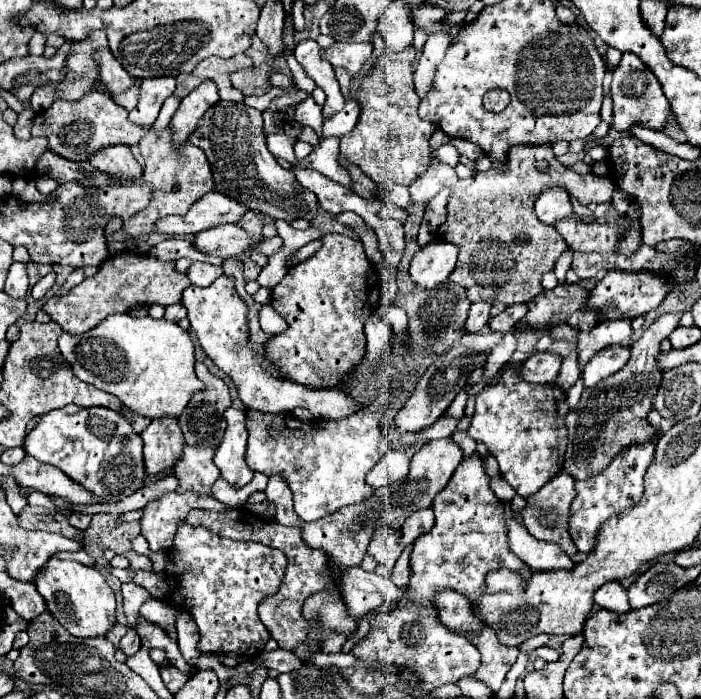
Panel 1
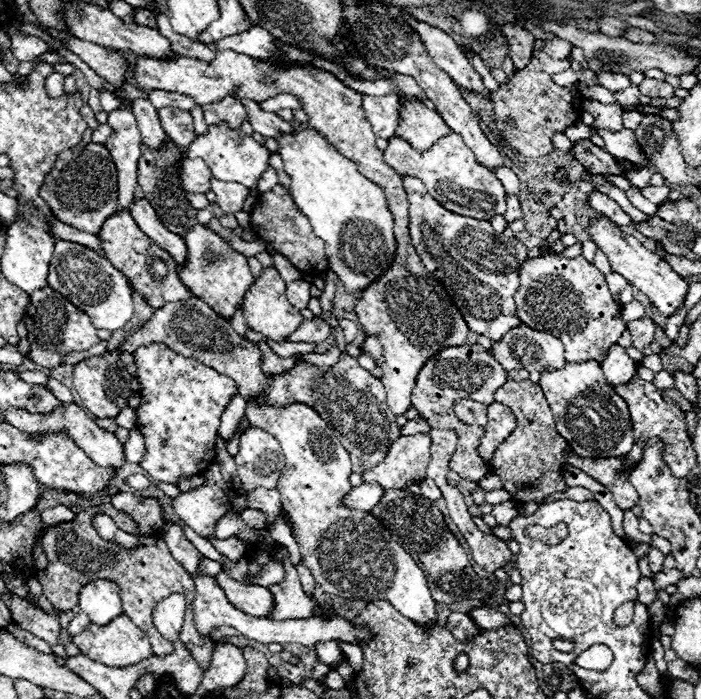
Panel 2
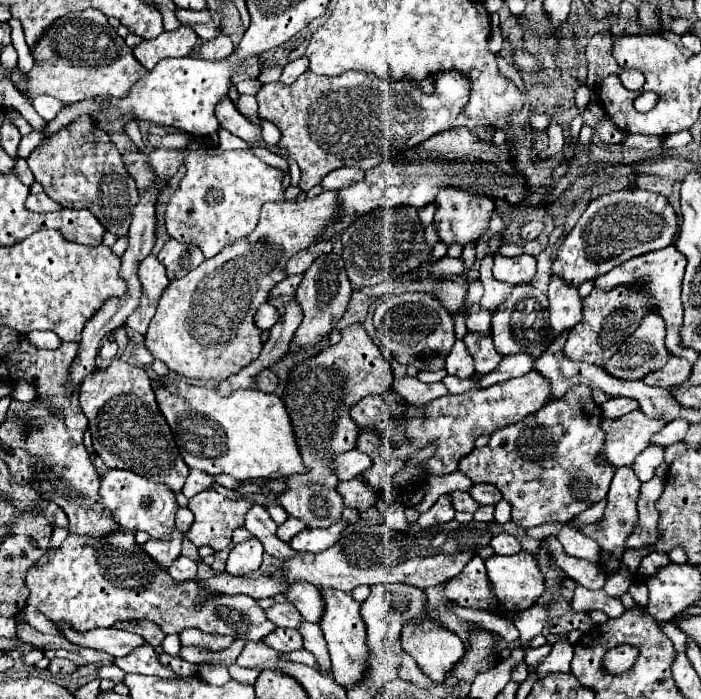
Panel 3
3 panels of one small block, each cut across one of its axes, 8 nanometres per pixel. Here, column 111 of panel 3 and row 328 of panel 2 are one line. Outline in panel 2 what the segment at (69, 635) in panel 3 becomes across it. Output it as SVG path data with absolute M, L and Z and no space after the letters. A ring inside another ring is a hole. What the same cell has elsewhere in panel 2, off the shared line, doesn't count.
M640 318L640 320L634 320L634 322L628 322L626 326L632 334L632 342L634 342L634 348L638 350L644 350L652 340L654 340L654 320L652 318Z

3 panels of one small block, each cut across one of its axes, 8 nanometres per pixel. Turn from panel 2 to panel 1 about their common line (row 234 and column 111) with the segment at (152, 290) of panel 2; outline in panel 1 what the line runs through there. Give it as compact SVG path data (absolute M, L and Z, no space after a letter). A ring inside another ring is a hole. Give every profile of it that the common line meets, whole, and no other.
M90 92L84 96L80 102L64 102L58 100L54 102L48 110L40 112L36 116L36 126L32 126L32 136L44 136L48 138L48 150L64 156L66 160L88 160L92 152L98 152L100 148L116 146L116 144L126 144L134 146L146 136L150 130L138 124L132 124L128 120L128 110L118 106L108 94L104 92Z

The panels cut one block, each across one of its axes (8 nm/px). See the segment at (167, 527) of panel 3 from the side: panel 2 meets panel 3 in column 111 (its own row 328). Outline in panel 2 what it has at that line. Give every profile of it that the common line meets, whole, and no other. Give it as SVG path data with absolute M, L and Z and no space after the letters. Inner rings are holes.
M402 176L402 184L410 202L408 230L412 246L422 266L442 282L452 302L464 312L468 328L486 338L500 340L504 332L520 326L514 294L518 290L518 270L526 260L528 248L516 238L496 234L486 220L448 212L426 192L422 180Z

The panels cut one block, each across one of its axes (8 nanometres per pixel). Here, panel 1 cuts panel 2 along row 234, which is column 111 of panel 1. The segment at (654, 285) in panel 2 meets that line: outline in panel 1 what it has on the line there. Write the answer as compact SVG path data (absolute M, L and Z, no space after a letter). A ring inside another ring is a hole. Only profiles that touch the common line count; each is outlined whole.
M50 558L46 566L36 574L36 588L44 596L50 614L78 638L106 636L116 624L116 602L114 592L106 584L104 576L90 566L74 560Z

